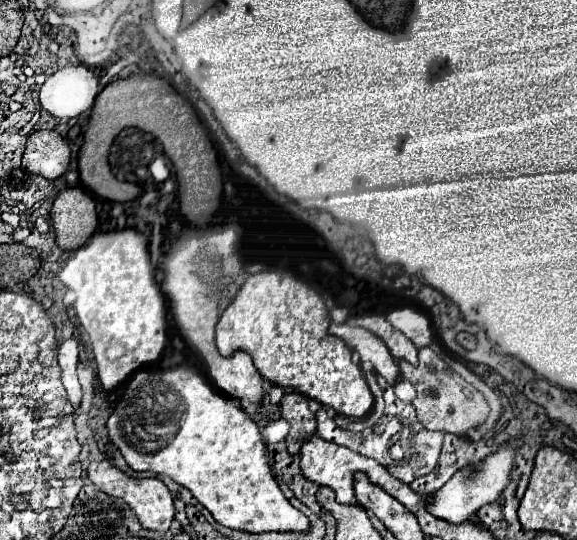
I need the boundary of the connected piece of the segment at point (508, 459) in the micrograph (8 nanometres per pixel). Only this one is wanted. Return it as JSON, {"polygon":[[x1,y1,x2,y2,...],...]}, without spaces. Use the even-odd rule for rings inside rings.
{"polygon":[[513,439,513,441,507,441,505,445,501,445,493,455,489,455,481,467,477,467,475,471,459,471,457,475,453,475,445,487,441,487,441,491,433,493,433,501,429,505,429,511,431,515,439,517,439,519,445,519,449,523,463,523,467,521,477,509,481,509,483,505,487,503,493,503,501,491,505,489,505,485,509,483,509,475,511,475,511,469,513,469,513,457,515,457,515,449,521,441,519,439]]}

